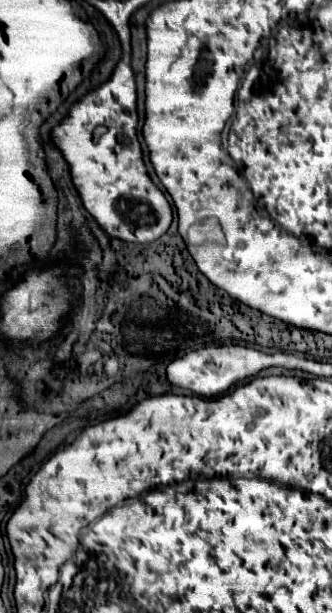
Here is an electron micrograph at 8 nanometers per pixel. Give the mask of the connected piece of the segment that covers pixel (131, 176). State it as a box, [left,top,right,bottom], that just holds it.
[50,72,172,244]

